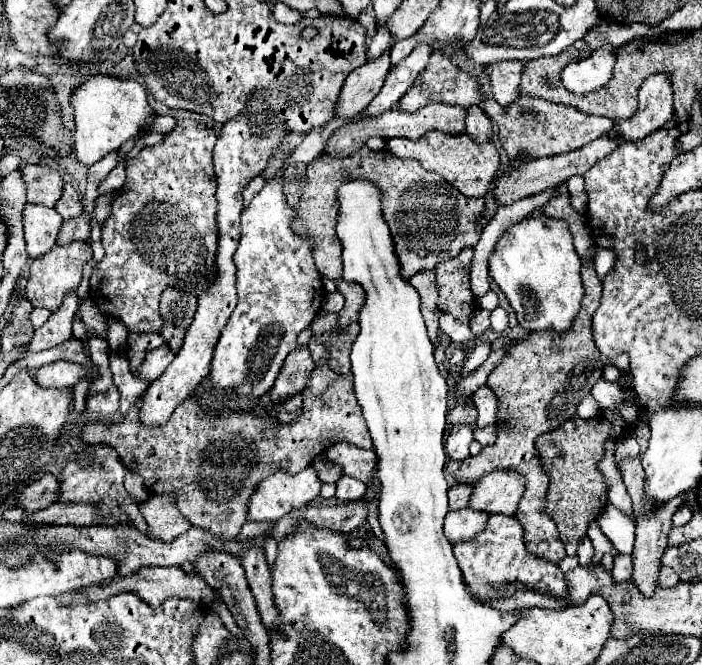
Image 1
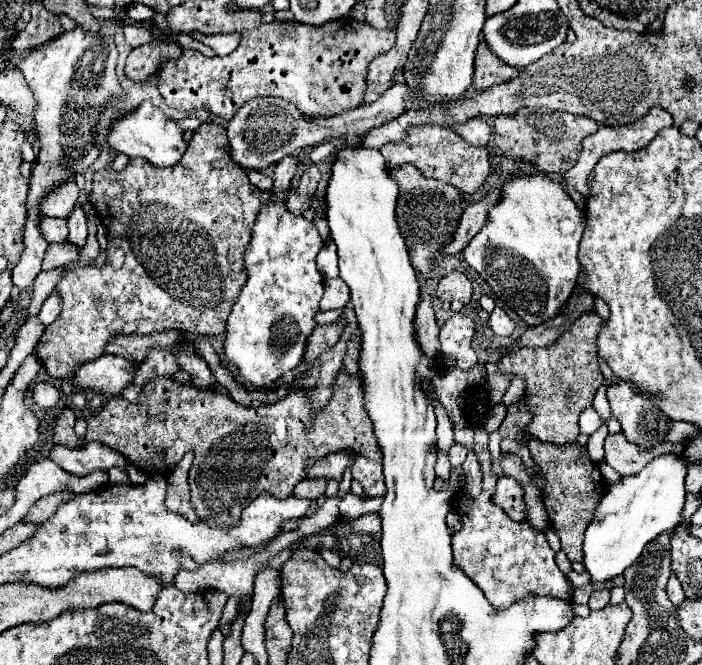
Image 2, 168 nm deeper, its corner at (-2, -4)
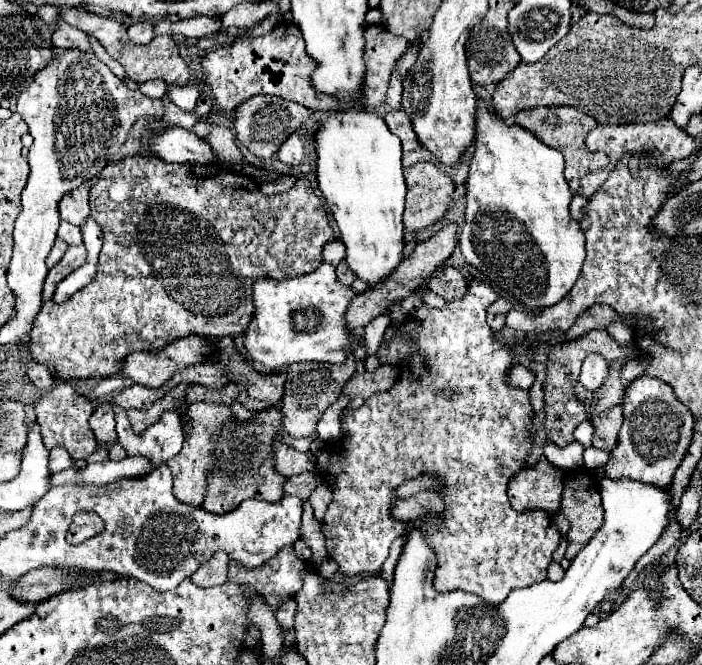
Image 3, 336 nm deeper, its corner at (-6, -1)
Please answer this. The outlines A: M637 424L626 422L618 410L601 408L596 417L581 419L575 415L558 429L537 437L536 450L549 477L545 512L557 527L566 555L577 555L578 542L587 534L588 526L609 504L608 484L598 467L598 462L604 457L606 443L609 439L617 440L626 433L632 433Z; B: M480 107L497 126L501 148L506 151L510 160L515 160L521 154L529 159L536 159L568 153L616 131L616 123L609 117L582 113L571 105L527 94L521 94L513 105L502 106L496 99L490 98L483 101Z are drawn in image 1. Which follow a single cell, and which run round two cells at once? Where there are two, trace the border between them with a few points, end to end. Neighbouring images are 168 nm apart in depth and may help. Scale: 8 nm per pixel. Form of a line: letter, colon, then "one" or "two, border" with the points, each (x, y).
A: one
B: one

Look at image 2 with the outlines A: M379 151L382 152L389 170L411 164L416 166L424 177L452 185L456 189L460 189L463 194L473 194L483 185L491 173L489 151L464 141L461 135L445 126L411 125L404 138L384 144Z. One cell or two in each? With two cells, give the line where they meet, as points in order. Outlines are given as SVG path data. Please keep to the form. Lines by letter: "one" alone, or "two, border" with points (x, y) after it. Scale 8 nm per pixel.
A: one

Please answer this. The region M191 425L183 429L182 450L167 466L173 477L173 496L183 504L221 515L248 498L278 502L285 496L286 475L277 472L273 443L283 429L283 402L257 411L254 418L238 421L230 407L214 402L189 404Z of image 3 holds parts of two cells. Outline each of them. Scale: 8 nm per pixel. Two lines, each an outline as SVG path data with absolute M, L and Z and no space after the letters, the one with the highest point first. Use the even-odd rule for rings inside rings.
M283 402L269 409L257 411L254 418L238 421L229 419L224 424L213 451L213 467L207 479L207 490L202 508L212 514L221 515L234 510L248 498L259 498L265 502L278 502L285 496L286 475L277 472L273 443L283 429Z
M196 402L189 404L187 410L191 425L183 429L184 440L182 450L172 460L169 460L167 466L173 477L173 496L183 504L201 508L207 490L207 479L212 473L214 445L224 424L229 419L236 419L230 407L216 404L214 402Z

